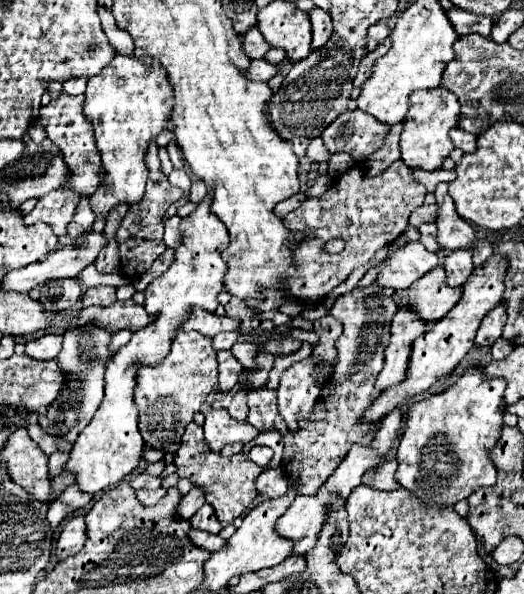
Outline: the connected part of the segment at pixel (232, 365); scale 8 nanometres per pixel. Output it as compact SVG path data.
M218 351L218 386L215 392L221 394L223 390L231 390L238 381L243 367L238 359L232 355L232 351Z

